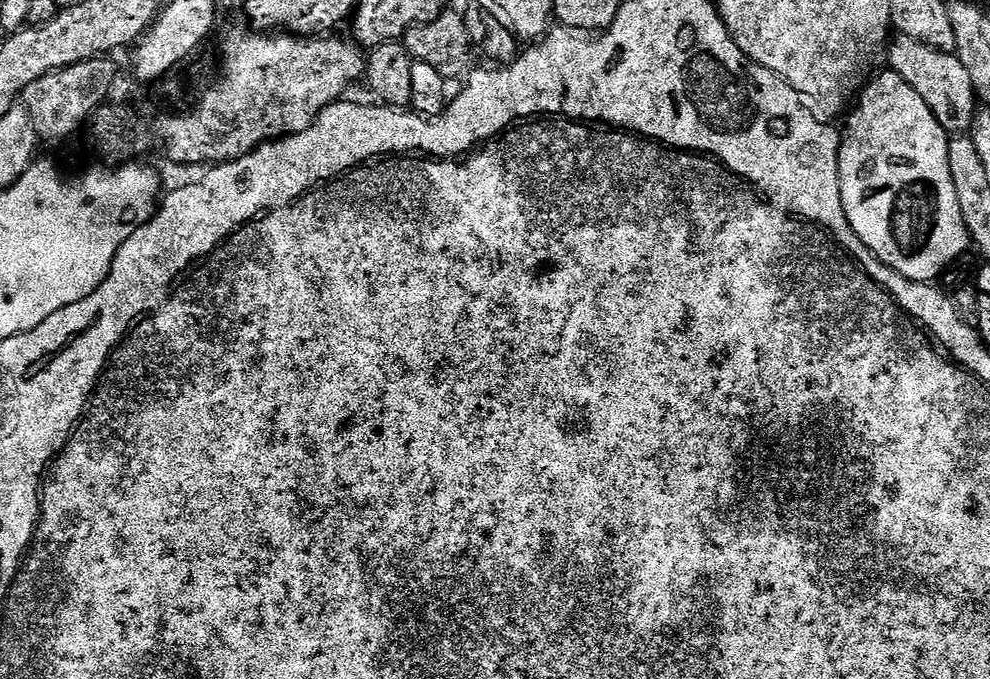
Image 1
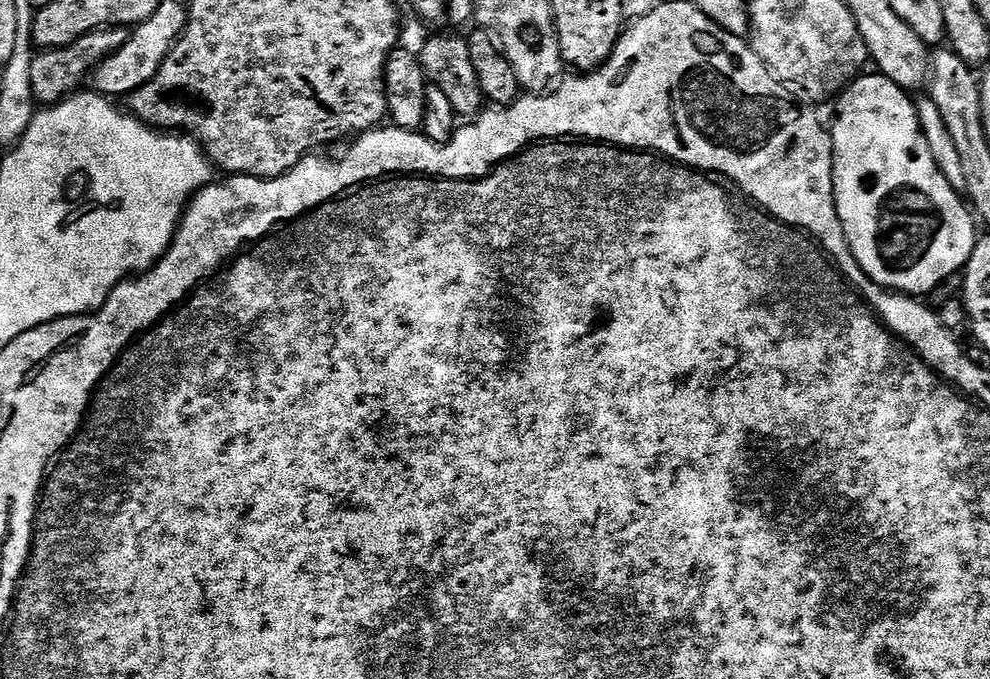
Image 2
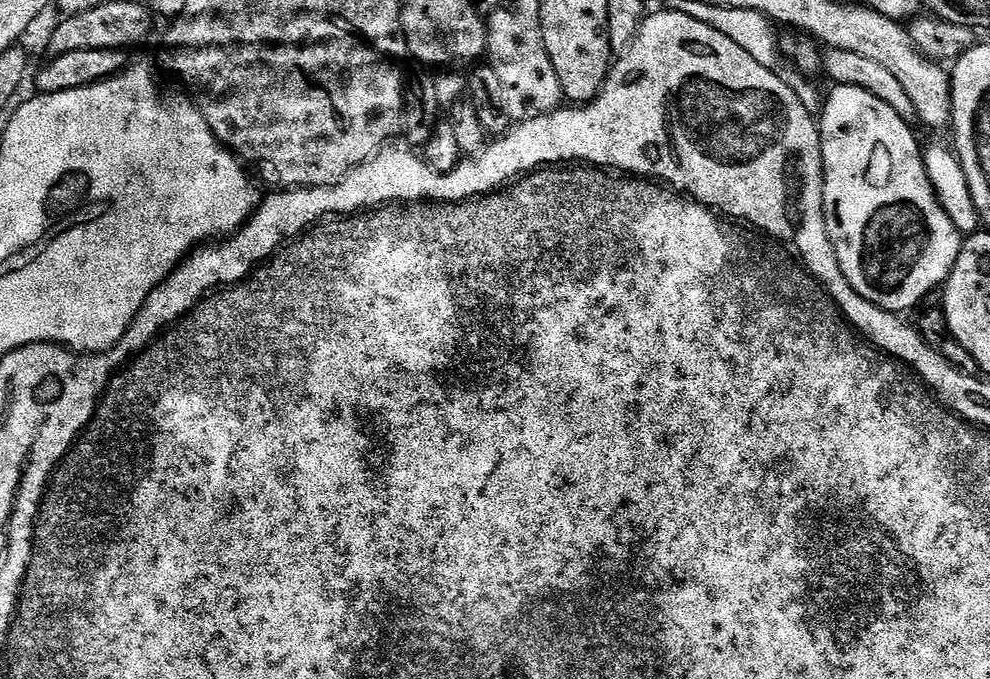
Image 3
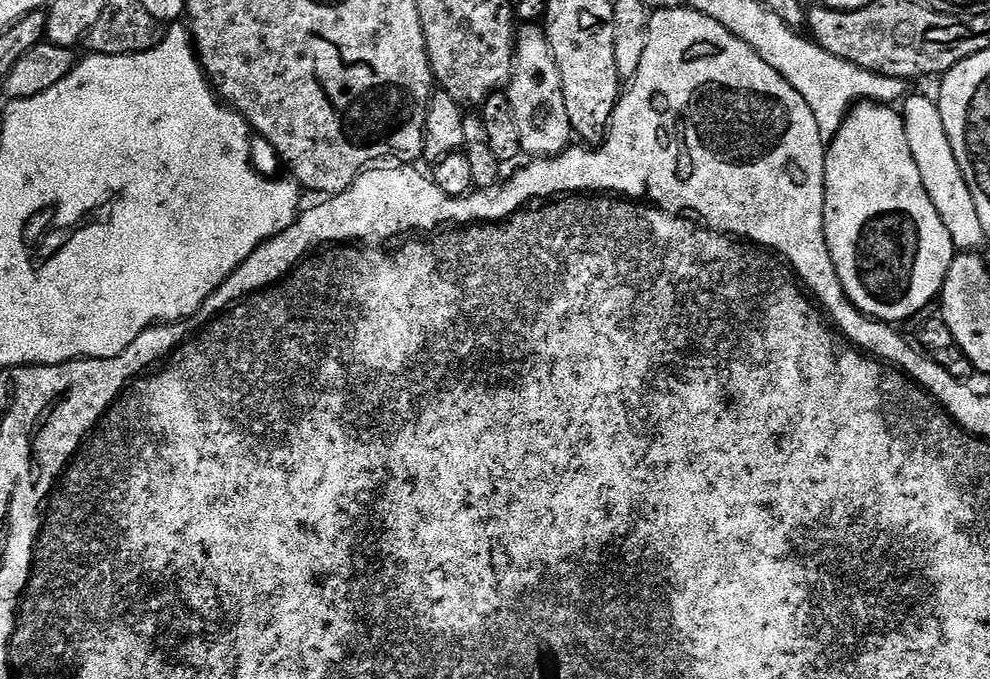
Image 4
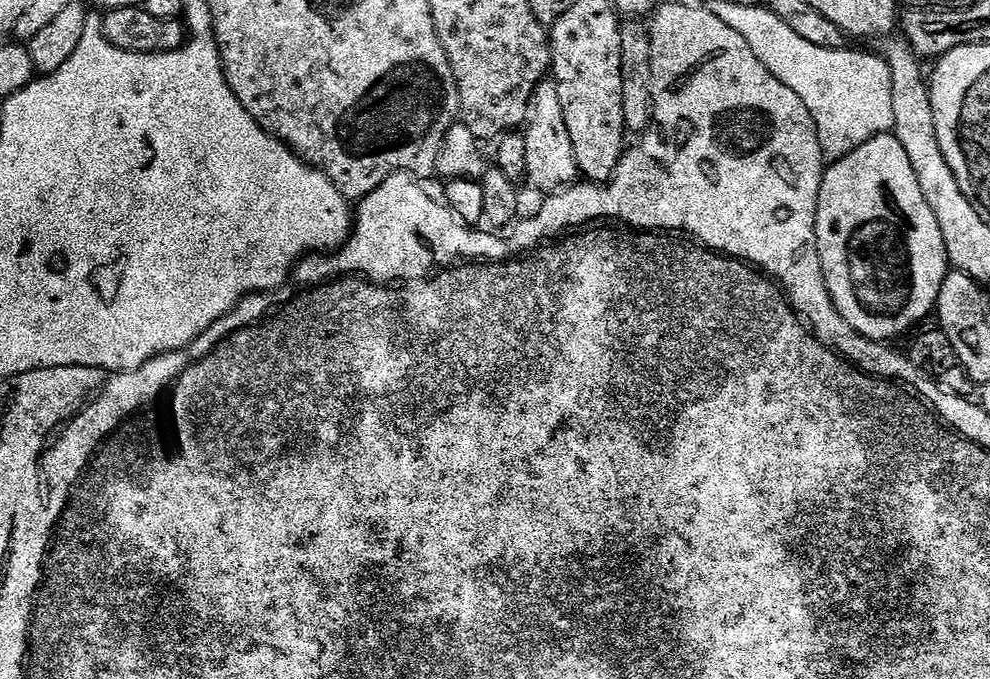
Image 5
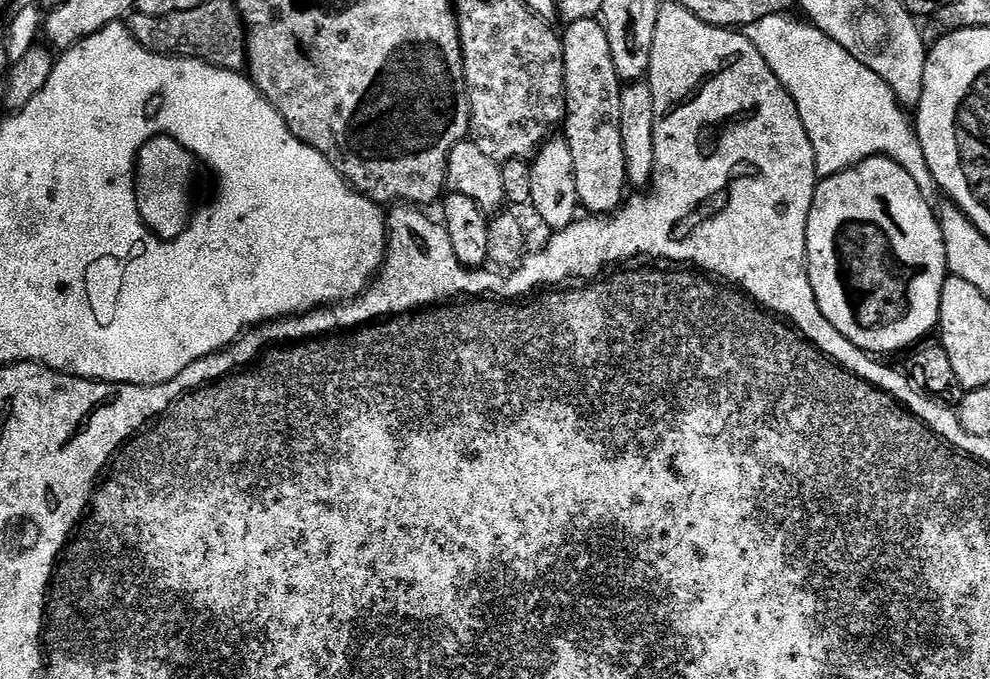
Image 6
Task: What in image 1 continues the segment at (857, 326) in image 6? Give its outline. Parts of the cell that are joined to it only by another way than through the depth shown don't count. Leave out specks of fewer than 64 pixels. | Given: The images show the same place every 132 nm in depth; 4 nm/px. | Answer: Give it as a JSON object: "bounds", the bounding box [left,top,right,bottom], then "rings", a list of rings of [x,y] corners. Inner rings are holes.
{"bounds":[838,70,970,282],"rings":[[[891,70],[873,75],[864,85],[858,103],[847,116],[848,125],[842,128],[840,138],[838,174],[842,210],[846,210],[852,233],[883,264],[890,266],[890,270],[902,274],[908,280],[936,282],[943,274],[944,267],[954,263],[970,248],[962,206],[958,206],[958,194],[954,194],[954,178],[950,178],[949,133],[944,131],[938,118],[934,118],[930,106],[922,102],[918,90],[914,90],[906,78]]]}

